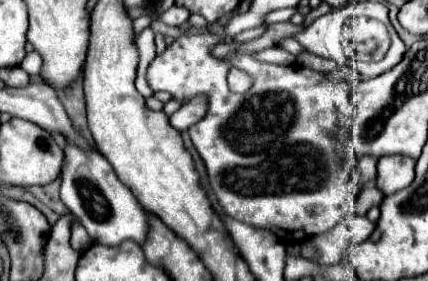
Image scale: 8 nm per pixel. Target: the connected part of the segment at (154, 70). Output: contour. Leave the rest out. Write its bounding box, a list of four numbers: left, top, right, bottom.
[147,34,359,244]

